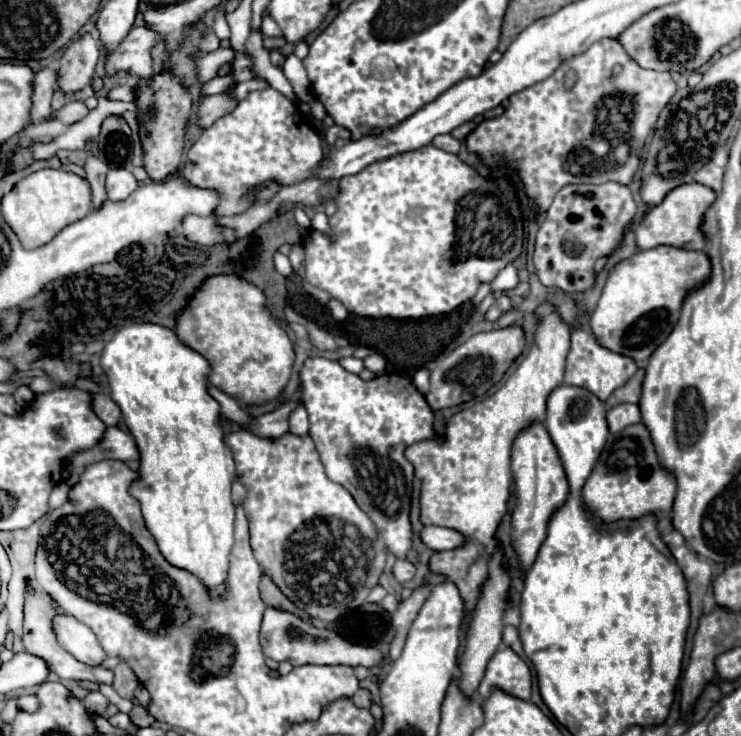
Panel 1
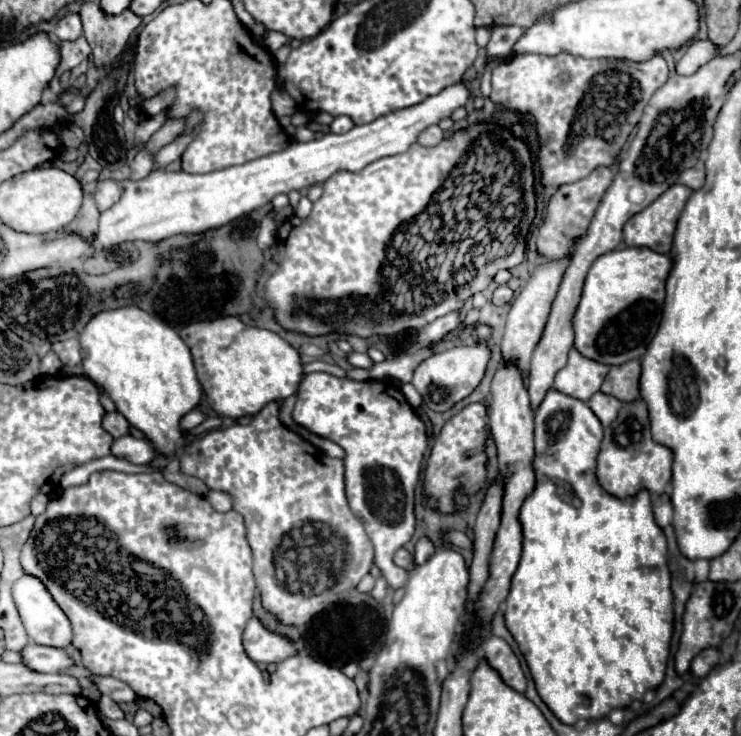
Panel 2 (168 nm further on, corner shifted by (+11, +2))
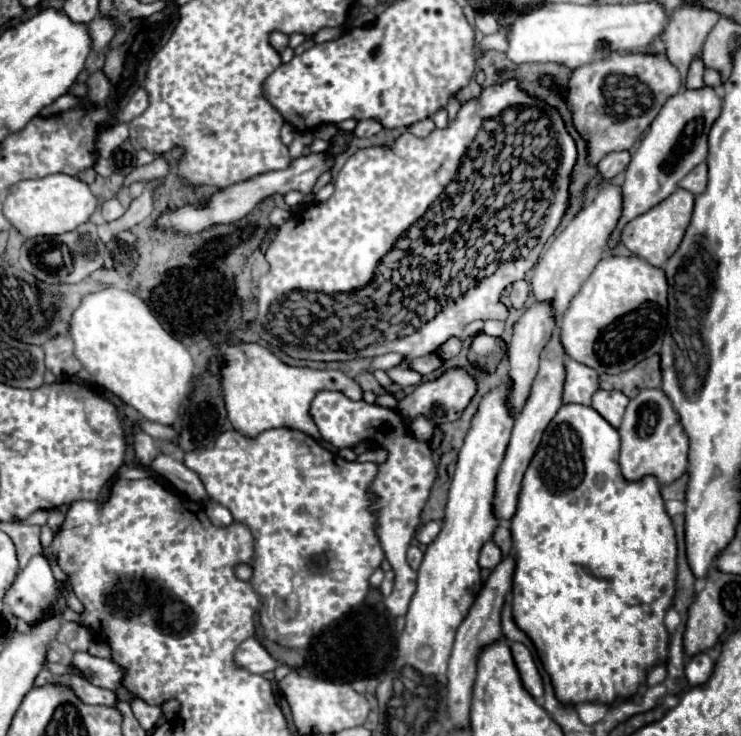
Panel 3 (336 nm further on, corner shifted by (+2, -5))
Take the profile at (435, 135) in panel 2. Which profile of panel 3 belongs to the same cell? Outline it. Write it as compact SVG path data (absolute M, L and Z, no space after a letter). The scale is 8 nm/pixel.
M425 118L425 120L419 120L419 122L411 124L411 126L409 126L409 132L411 132L411 134L415 134L415 136L425 138L433 128L435 128L433 120L431 120L431 118Z

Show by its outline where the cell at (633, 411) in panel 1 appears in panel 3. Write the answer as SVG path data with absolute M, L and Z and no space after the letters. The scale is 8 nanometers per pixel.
M597 390L593 394L593 402L591 406L613 426L613 428L619 428L621 424L621 418L623 418L623 412L629 404L629 398L623 394L623 392L617 392L617 390Z

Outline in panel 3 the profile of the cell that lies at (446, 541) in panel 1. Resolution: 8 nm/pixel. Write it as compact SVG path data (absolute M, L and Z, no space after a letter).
M487 542L483 548L481 548L481 556L479 556L479 566L481 568L487 568L487 570L493 570L499 562L503 560L501 556L501 550L495 542Z

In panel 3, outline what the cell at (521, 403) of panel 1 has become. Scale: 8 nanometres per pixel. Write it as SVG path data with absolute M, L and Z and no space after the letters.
M609 182L599 190L595 200L587 208L583 208L573 218L573 222L553 240L553 244L535 264L533 280L531 280L533 296L535 300L553 300L553 304L557 304L557 318L561 316L561 312L565 312L569 300L579 292L581 284L589 278L589 272L593 272L597 262L603 258L607 240L611 232L617 228L621 212L623 212L621 186Z

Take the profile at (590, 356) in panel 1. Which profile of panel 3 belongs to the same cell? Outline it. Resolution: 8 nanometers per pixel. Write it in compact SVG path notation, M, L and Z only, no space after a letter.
M565 360L565 384L563 384L563 404L591 404L593 392L599 388L599 376L593 368L577 364L575 360Z

